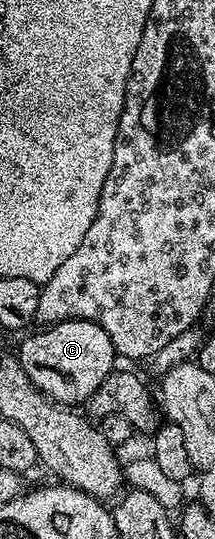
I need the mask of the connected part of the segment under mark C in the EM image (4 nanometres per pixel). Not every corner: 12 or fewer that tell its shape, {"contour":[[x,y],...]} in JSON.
{"contour":[[62,320],[19,344],[33,386],[86,405],[116,367],[111,336]]}

